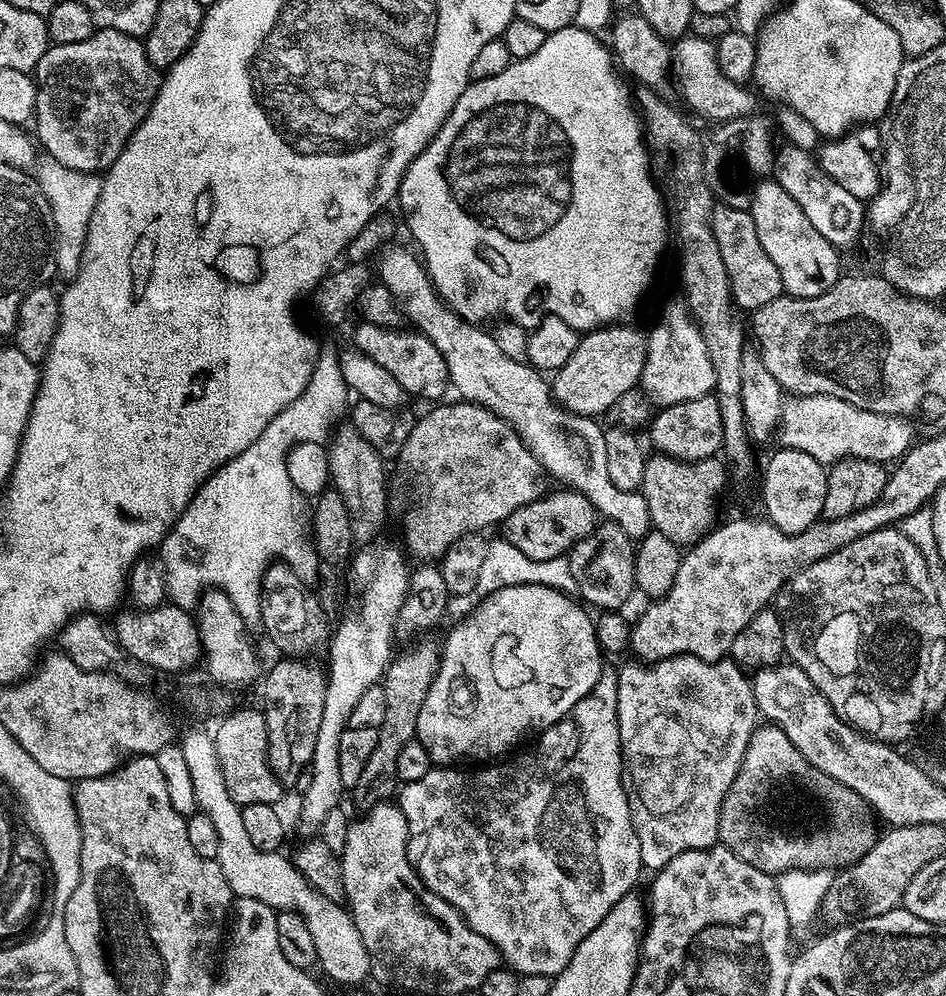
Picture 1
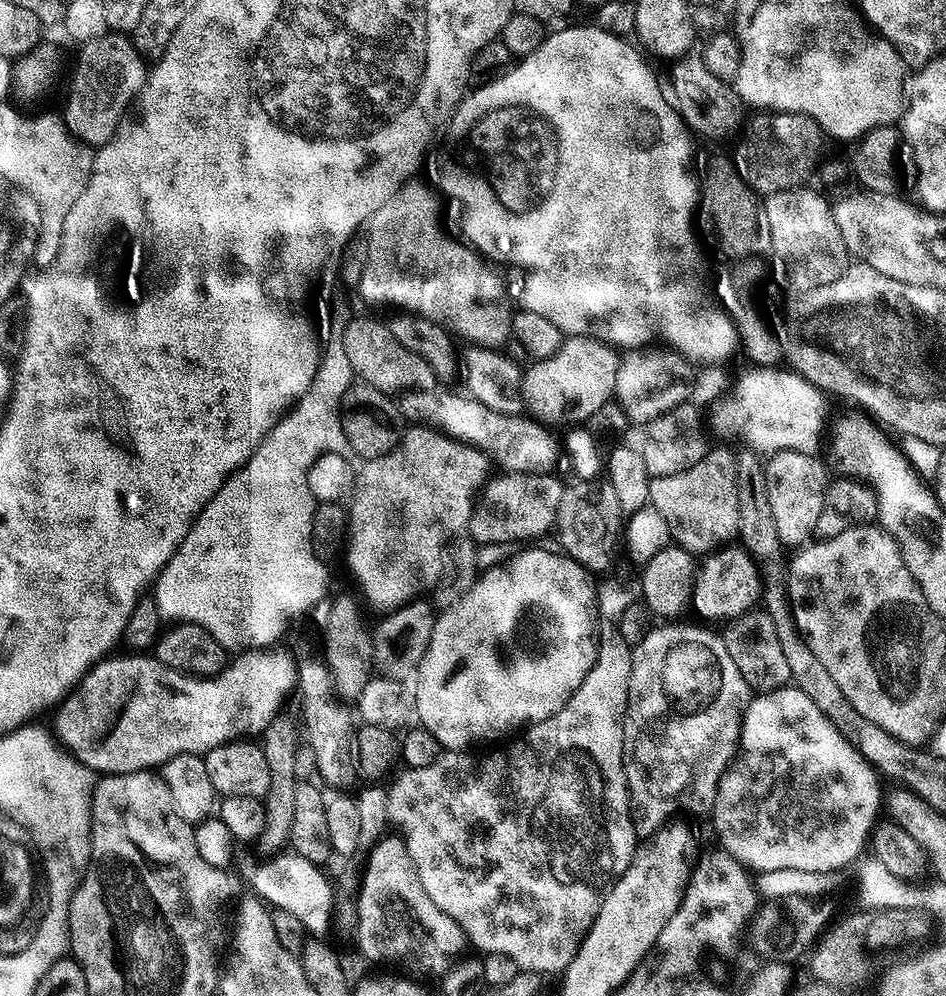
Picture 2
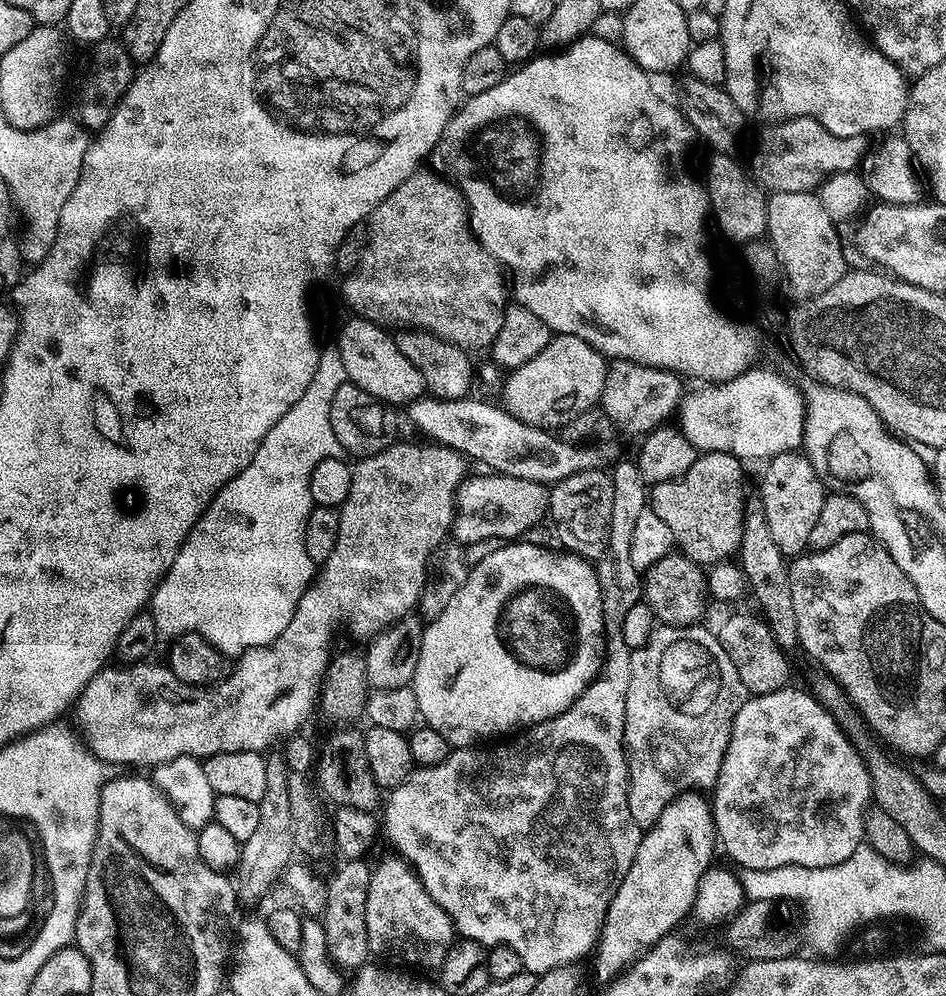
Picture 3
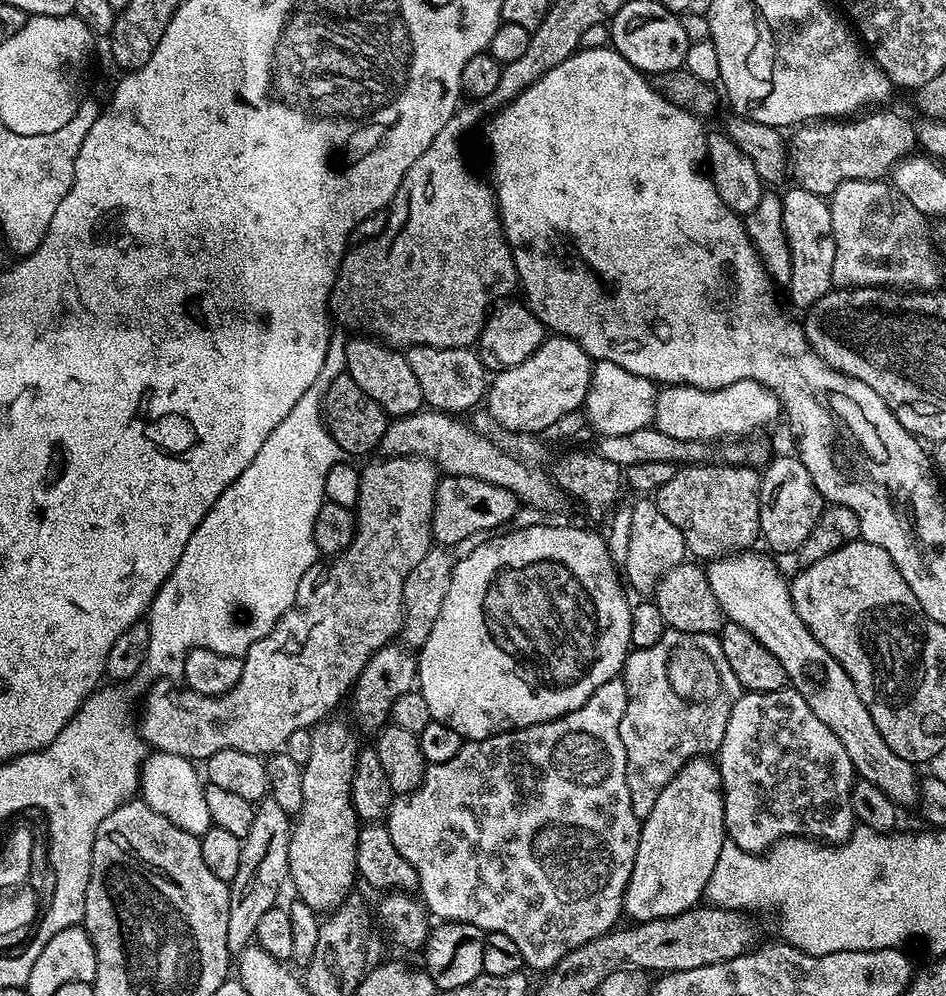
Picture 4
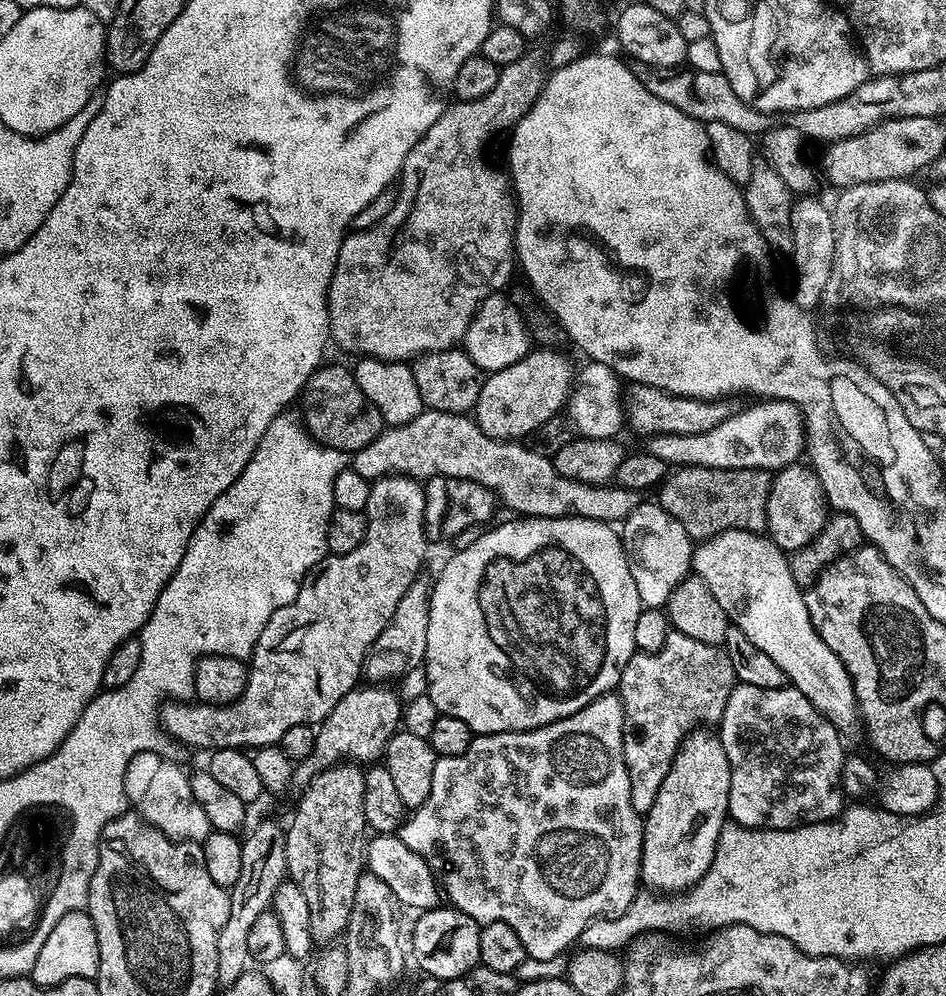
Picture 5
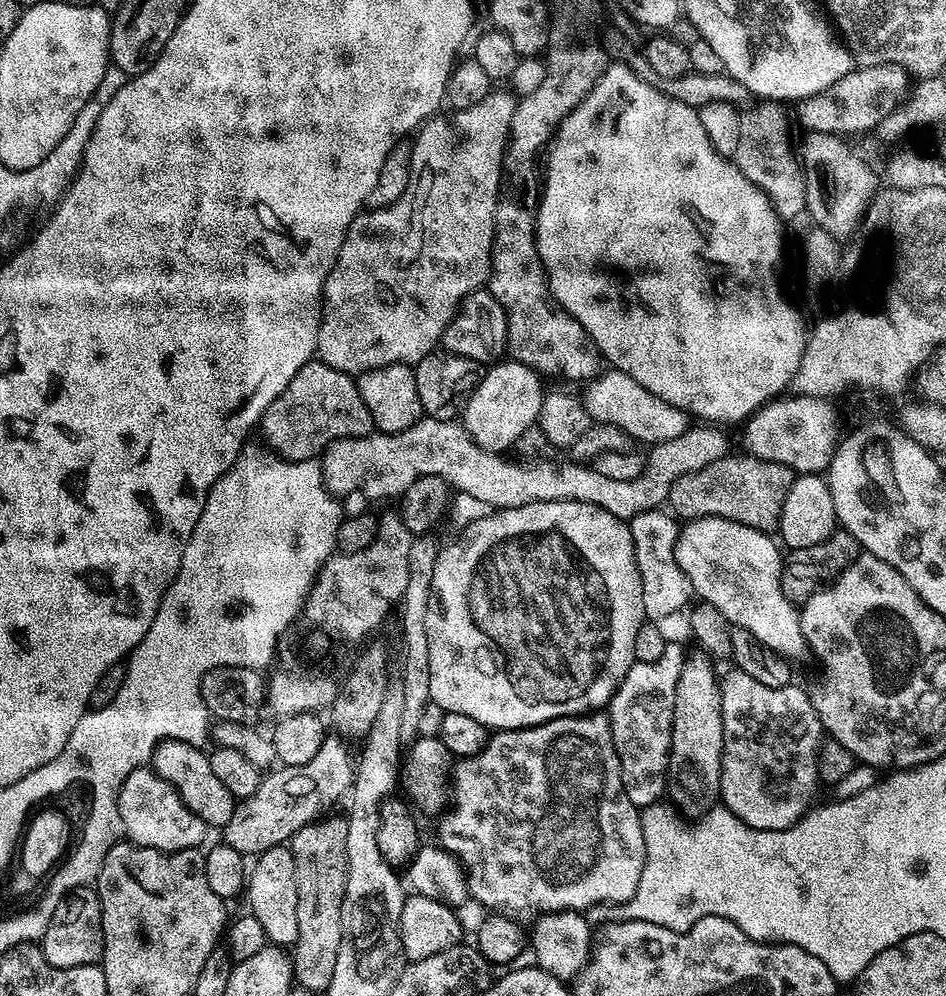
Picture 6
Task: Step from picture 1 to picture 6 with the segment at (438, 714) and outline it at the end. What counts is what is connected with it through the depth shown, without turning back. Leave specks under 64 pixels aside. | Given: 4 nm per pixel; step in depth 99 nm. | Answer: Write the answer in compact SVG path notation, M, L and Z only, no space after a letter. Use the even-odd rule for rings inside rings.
M555 500L554 502L536 502L517 508L501 508L493 511L490 518L484 518L482 522L474 522L474 526L463 529L460 536L453 544L444 544L440 549L436 565L434 566L434 582L432 583L432 599L428 602L428 613L426 614L426 638L430 642L430 694L431 701L437 703L442 710L453 712L454 714L466 714L470 718L482 722L490 730L507 730L510 728L533 728L535 724L545 724L547 720L557 720L563 716L578 716L591 713L593 710L600 710L611 701L618 686L626 678L626 674L637 663L634 654L634 638L638 633L638 628L644 624L646 617L642 606L642 578L638 574L638 566L634 558L634 542L628 529L628 524L623 520L614 518L606 510L598 506L590 506L586 502L577 500Z

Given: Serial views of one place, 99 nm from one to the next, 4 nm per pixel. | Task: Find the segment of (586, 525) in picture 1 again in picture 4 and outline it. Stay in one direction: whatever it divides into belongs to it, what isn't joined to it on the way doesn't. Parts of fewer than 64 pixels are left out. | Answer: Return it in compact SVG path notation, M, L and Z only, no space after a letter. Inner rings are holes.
M441 475L436 484L432 511L432 539L437 545L451 546L479 532L491 533L499 524L508 524L516 516L516 495L502 486L469 476Z

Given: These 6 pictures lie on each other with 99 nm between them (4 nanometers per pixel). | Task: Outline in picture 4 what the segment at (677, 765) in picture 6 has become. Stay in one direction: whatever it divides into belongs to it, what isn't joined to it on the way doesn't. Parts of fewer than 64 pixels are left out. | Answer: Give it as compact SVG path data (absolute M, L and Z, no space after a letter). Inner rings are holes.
M708 758L686 762L658 794L654 810L640 825L638 854L624 891L623 915L629 921L668 919L697 907L707 893L710 874L726 843L724 787L720 770Z

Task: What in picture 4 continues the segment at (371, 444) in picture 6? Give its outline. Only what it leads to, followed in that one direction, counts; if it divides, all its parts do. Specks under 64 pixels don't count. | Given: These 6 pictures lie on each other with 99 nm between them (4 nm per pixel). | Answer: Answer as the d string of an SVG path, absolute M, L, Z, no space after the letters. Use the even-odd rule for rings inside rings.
M421 410L412 416L402 416L393 419L389 423L386 434L382 438L379 451L384 456L419 456L425 460L432 461L441 473L450 476L469 476L478 478L482 482L490 482L494 486L502 486L516 495L521 505L529 504L532 508L552 508L559 500L562 500L551 475L547 471L539 472L538 467L523 459L517 458L511 452L500 446L495 439L481 434L476 428L464 425L456 420L453 415L437 412L435 410Z

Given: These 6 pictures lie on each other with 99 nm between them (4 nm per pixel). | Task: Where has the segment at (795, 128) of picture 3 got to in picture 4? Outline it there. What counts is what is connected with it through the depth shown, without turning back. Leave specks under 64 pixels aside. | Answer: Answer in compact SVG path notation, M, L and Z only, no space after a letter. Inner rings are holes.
M872 112L863 116L847 122L817 123L816 136L812 136L808 126L797 127L792 132L797 131L790 136L787 146L790 176L795 187L828 198L834 189L842 186L842 182L887 177L896 161L913 155L918 144L913 121L903 120L896 112Z

